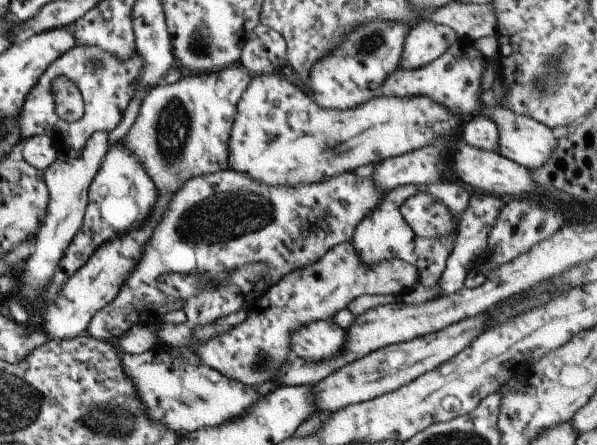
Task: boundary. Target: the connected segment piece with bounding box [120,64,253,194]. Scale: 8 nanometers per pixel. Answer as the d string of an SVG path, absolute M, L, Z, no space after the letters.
M236 64L210 74L184 74L180 82L148 91L136 121L120 141L140 160L157 192L172 194L192 177L230 169L228 138L238 101L252 78L243 65Z

